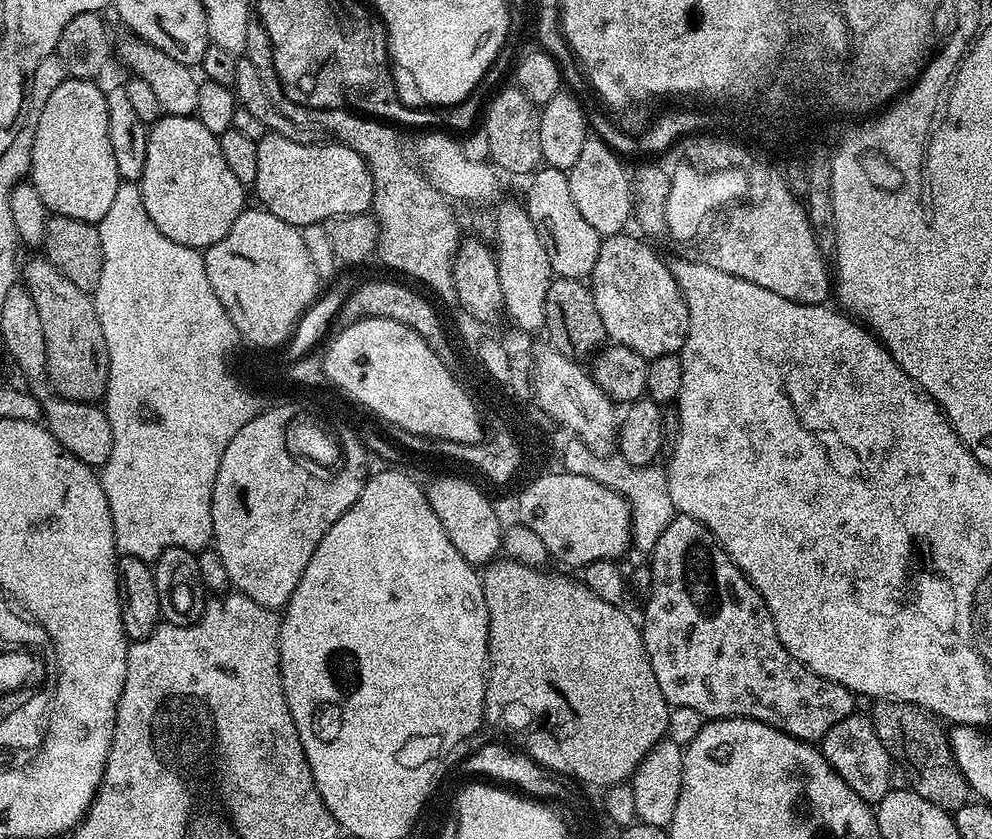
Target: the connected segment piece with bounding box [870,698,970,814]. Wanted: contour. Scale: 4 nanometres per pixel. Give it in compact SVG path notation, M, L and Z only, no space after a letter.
M880 698L873 704L876 705L870 711L870 719L874 730L893 761L910 773L911 787L922 798L926 798L926 802L934 802L934 806L949 814L954 814L969 803L968 779L954 758L945 725L932 713L917 704L907 704L905 700Z

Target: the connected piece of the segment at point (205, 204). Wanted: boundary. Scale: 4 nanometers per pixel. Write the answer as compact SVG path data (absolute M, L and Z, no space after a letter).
M164 114L149 127L146 170L142 170L138 183L150 222L166 238L182 246L209 248L232 229L246 208L245 185L234 178L219 149L217 136L210 134L195 115Z

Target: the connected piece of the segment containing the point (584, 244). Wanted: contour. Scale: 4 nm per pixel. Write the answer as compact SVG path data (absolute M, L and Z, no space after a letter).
M544 166L532 172L528 181L530 182L526 207L530 218L536 223L536 229L550 258L553 273L556 276L575 280L591 277L594 262L598 262L598 250L602 237L594 230L594 226L586 223L586 218L582 218L582 213L570 194L567 171L563 168Z

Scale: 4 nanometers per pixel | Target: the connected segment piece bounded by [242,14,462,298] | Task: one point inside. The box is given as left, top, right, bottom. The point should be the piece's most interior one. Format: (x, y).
(418, 234)

